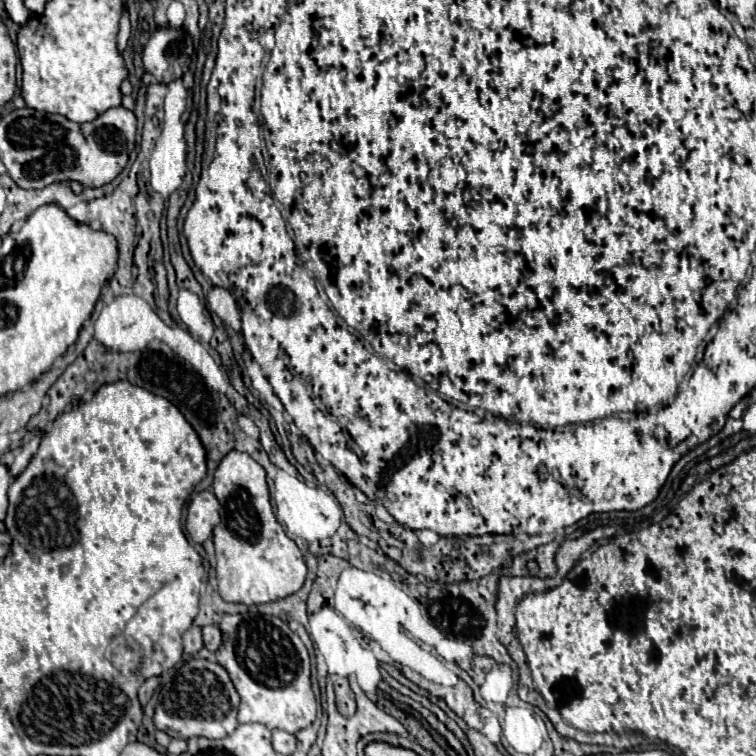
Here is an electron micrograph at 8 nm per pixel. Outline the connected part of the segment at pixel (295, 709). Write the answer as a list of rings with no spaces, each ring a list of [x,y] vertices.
[[[226,614],[220,622],[222,630],[222,646],[216,652],[216,660],[228,670],[230,680],[234,682],[240,694],[240,708],[238,708],[238,722],[260,722],[270,730],[280,728],[290,734],[300,732],[302,728],[310,726],[316,718],[316,698],[310,688],[310,658],[308,650],[298,638],[296,632],[288,628],[288,624],[276,616],[258,616],[258,630],[256,618],[248,614]]]

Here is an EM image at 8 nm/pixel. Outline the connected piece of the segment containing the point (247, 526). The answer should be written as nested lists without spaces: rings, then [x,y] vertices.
[[[228,452],[214,472],[212,490],[220,500],[220,524],[214,528],[216,578],[224,602],[266,604],[298,592],[306,580],[300,548],[278,524],[266,484],[264,468],[242,452]]]

